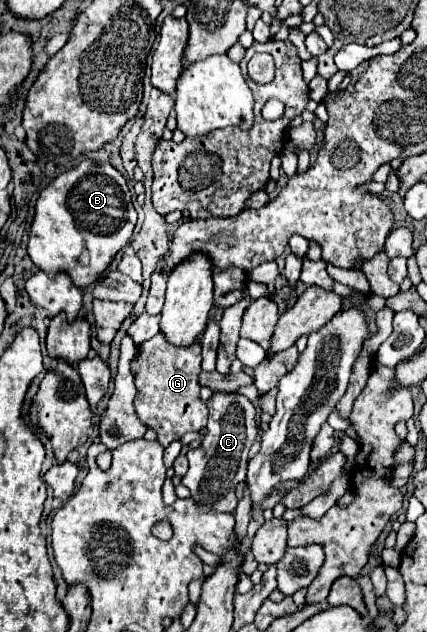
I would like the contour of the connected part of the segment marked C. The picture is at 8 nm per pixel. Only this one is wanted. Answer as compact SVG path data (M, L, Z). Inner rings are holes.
M215 392L207 400L207 406L209 406L207 434L201 442L201 450L187 452L189 470L181 482L191 490L191 496L195 498L201 510L233 512L237 506L235 484L245 480L249 448L257 440L255 406L251 404L249 398L237 392Z

